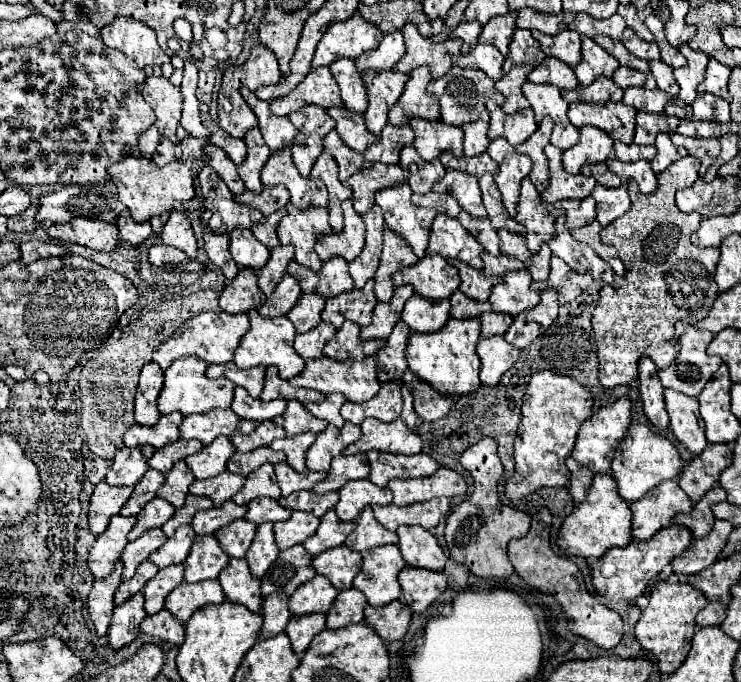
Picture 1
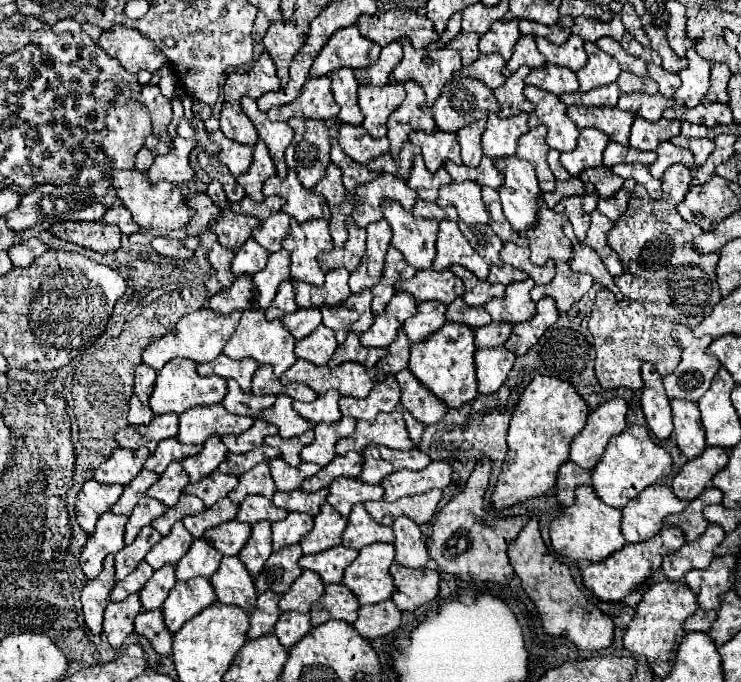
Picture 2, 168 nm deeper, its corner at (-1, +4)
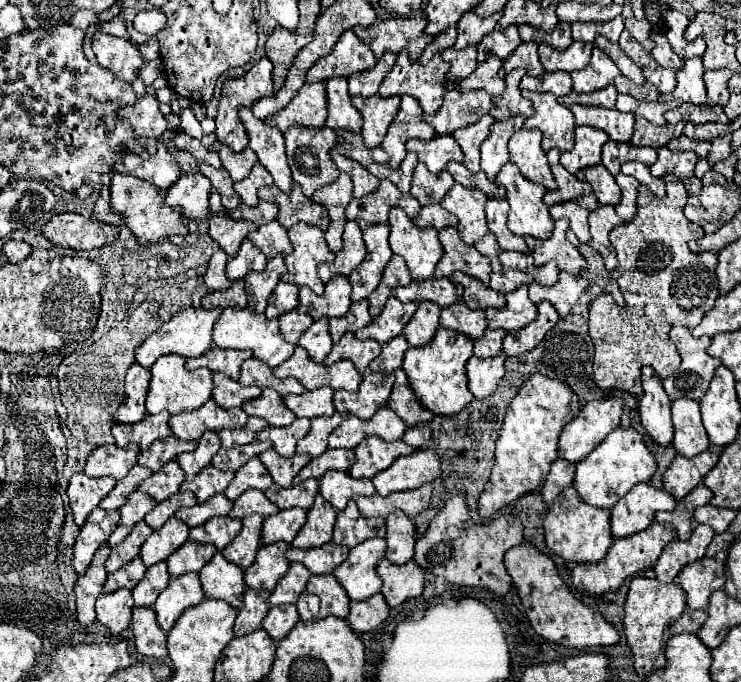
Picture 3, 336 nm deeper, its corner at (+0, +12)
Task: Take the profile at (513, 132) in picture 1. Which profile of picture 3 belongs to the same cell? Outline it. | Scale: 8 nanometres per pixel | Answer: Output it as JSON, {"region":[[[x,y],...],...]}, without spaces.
{"region":[[[515,116],[511,120],[495,122],[491,128],[489,138],[481,144],[481,170],[487,174],[487,178],[493,182],[497,172],[509,162],[509,152],[507,152],[507,142],[511,134],[523,126],[523,116]]]}

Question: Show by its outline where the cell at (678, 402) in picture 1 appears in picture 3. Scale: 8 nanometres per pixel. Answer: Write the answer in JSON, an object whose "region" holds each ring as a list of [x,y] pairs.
{"region":[[[687,398],[675,400],[671,404],[671,414],[673,414],[673,428],[675,428],[673,446],[681,456],[693,458],[711,446],[707,432],[701,424],[699,402]]]}

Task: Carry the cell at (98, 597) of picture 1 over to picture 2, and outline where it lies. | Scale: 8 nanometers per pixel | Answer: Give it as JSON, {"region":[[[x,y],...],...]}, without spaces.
{"region":[[[108,554],[108,558],[104,560],[104,568],[100,572],[100,576],[96,576],[94,580],[90,580],[84,590],[82,590],[82,610],[84,610],[84,622],[86,626],[94,632],[100,634],[102,632],[102,614],[106,604],[110,602],[110,592],[116,584],[114,578],[114,556]]]}

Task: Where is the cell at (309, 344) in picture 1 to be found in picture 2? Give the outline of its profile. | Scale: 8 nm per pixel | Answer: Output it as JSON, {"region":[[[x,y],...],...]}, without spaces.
{"region":[[[320,324],[308,338],[302,338],[296,342],[296,356],[310,360],[318,366],[326,364],[332,356],[332,352],[336,350],[338,342],[334,338],[334,332],[330,328],[326,328],[324,324]]]}

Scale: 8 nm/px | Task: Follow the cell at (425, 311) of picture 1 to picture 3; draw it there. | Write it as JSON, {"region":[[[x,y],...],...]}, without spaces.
{"region":[[[417,304],[417,312],[403,330],[403,336],[409,342],[409,346],[419,348],[433,340],[439,328],[439,314],[441,308],[435,308],[435,304]]]}

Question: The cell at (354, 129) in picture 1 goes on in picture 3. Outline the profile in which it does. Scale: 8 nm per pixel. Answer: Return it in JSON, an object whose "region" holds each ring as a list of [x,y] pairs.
{"region":[[[337,132],[337,150],[359,162],[363,168],[369,168],[369,164],[377,162],[377,164],[387,164],[389,156],[383,148],[367,148],[361,140],[359,134],[351,134],[351,132]]]}

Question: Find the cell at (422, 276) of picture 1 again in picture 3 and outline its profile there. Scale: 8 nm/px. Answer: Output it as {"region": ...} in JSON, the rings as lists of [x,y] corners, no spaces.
{"region":[[[431,278],[421,282],[411,282],[407,288],[395,288],[391,292],[401,302],[435,302],[441,308],[449,308],[463,298],[463,288],[455,286],[449,278]]]}

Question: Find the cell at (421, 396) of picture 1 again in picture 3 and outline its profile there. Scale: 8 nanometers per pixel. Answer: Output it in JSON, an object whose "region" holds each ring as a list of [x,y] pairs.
{"region":[[[399,368],[393,372],[395,374],[395,384],[393,384],[393,392],[387,400],[387,408],[395,410],[397,416],[407,424],[407,426],[419,426],[419,424],[427,424],[433,420],[433,414],[429,410],[423,410],[417,404],[415,392],[409,386],[409,380],[405,376],[405,370]]]}

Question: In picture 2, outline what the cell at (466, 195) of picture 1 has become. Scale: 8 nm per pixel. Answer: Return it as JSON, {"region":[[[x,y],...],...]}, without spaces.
{"region":[[[472,180],[444,184],[438,192],[436,204],[442,208],[454,206],[466,224],[488,224],[488,212],[480,196],[480,184]]]}

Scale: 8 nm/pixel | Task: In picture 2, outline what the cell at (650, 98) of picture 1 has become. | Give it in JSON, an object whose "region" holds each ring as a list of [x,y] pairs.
{"region":[[[632,92],[632,94],[622,94],[618,100],[620,110],[630,110],[636,116],[642,116],[644,120],[656,122],[662,118],[662,112],[666,108],[674,106],[672,98],[666,98],[662,94],[644,94],[644,92]]]}

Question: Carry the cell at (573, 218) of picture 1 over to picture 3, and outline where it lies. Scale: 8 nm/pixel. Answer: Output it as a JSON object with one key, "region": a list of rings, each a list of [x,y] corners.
{"region":[[[589,194],[589,196],[583,196],[583,198],[579,198],[579,200],[567,202],[567,204],[555,204],[555,206],[549,208],[549,212],[551,212],[551,218],[553,218],[553,220],[567,218],[567,220],[569,220],[569,228],[575,232],[575,236],[579,238],[579,242],[587,244],[587,242],[591,240],[587,216],[589,216],[597,206],[599,206],[599,202],[595,200],[593,194]]]}

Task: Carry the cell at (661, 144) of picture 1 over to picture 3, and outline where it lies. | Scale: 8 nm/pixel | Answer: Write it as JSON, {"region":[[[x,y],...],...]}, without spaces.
{"region":[[[659,148],[657,150],[659,158],[657,162],[651,166],[651,174],[655,178],[663,178],[665,174],[675,174],[687,188],[689,194],[699,194],[703,184],[701,180],[693,174],[697,156],[695,152],[671,152],[669,148]]]}

